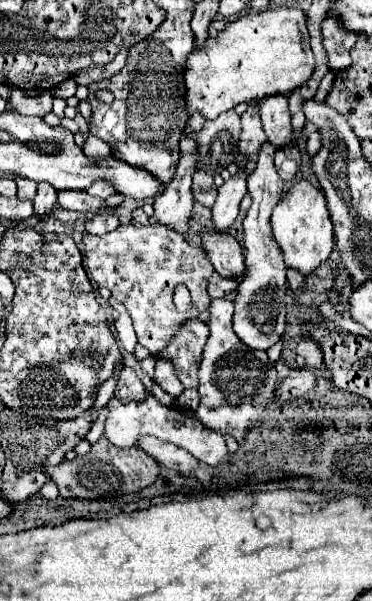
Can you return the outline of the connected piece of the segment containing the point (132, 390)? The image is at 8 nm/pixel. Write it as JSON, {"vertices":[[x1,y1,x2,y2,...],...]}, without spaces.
{"vertices":[[123,367,121,375,119,375,119,381,117,381,115,397,119,401,123,401,123,403,145,399,145,387,139,381,139,377,137,377,137,373,135,373,133,367]]}

